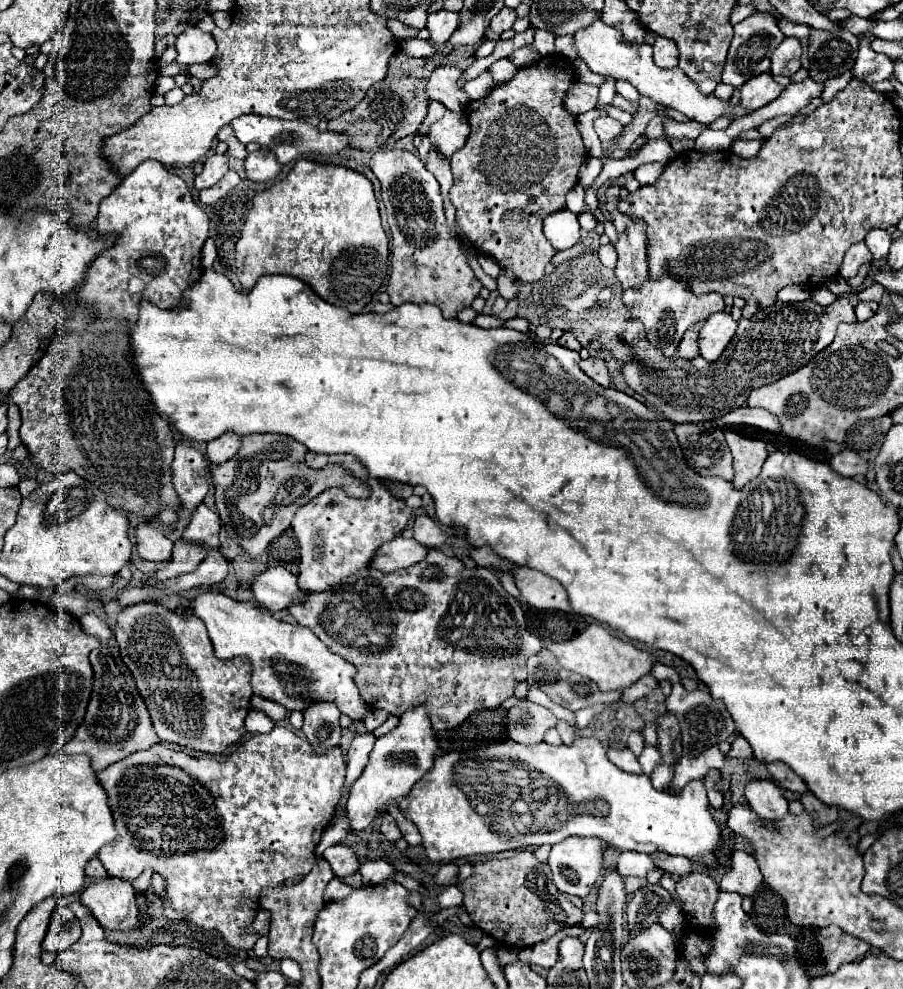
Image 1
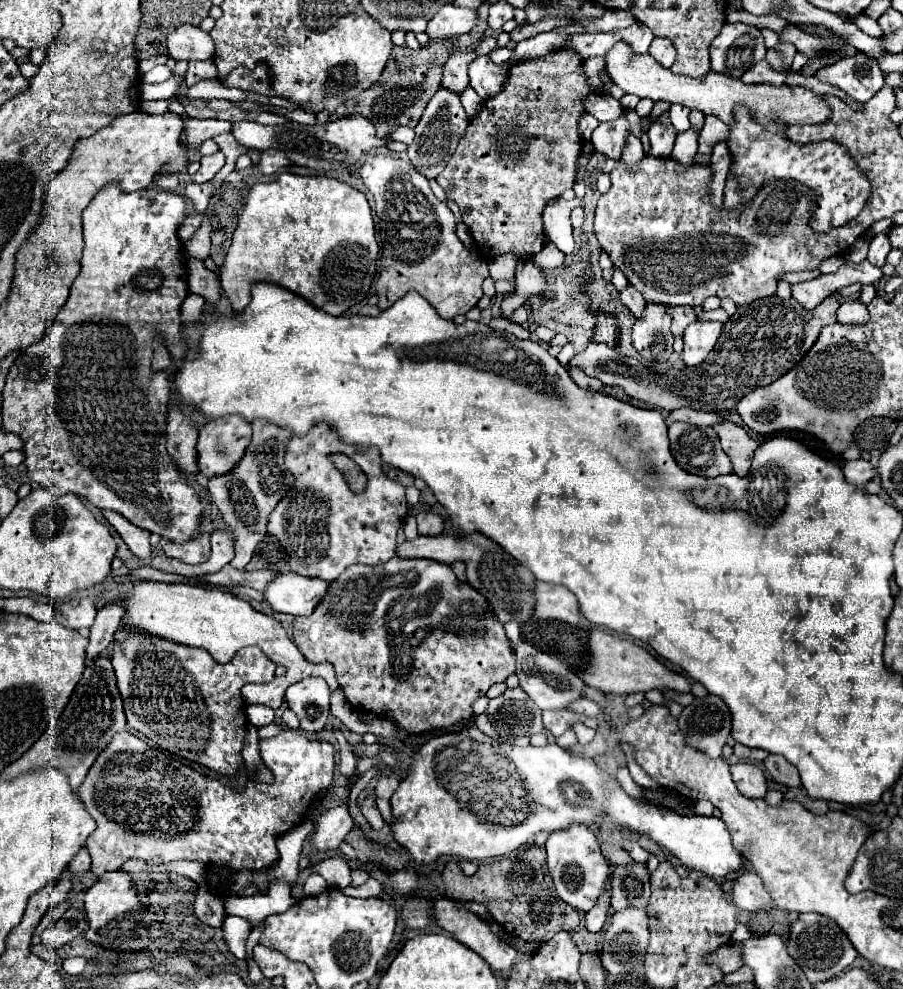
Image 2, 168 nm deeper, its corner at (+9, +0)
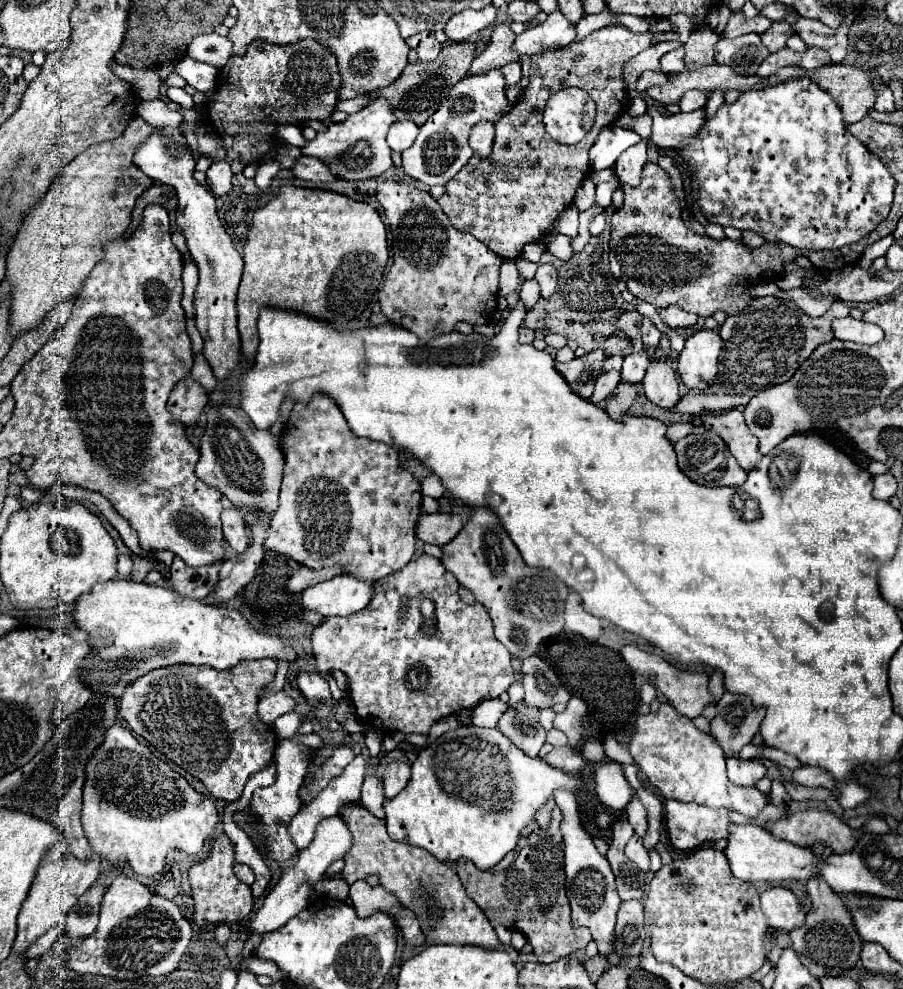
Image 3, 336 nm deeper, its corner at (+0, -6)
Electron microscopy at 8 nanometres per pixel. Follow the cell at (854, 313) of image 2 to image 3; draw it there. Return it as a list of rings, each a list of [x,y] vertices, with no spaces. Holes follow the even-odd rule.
[[[852,316],[836,318],[832,322],[832,332],[836,340],[848,340],[848,342],[860,342],[860,344],[876,344],[882,340],[882,330],[876,324],[854,320]]]

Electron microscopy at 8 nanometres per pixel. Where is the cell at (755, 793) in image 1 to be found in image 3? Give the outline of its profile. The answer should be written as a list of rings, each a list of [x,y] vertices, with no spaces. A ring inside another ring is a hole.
[[[728,754],[728,778],[738,786],[754,786],[764,774],[766,768],[760,760],[742,760],[740,754]]]

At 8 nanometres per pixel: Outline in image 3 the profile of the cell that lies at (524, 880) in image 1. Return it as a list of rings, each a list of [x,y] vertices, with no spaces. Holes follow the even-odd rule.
[[[558,806],[552,808],[552,820],[546,830],[536,828],[528,834],[526,844],[520,848],[518,858],[504,872],[482,872],[470,860],[460,858],[456,872],[460,882],[478,908],[486,914],[490,924],[504,926],[508,930],[522,932],[534,948],[538,962],[550,964],[566,958],[592,940],[586,928],[574,930],[570,924],[570,906],[564,890],[564,842],[560,836],[562,812]]]

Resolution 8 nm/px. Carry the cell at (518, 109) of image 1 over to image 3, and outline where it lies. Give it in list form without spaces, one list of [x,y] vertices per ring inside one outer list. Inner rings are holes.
[[[606,26],[602,30],[596,30],[588,34],[586,38],[572,42],[564,48],[546,48],[540,54],[532,56],[532,70],[530,70],[530,82],[524,92],[524,98],[514,104],[514,110],[506,114],[500,122],[496,122],[496,138],[494,138],[494,152],[490,160],[478,160],[472,158],[458,174],[454,180],[446,184],[446,194],[440,196],[436,202],[444,210],[444,214],[450,218],[452,226],[460,232],[470,232],[476,240],[484,242],[494,254],[502,256],[504,260],[516,260],[522,254],[524,244],[542,240],[546,236],[548,226],[560,216],[560,212],[572,204],[576,188],[580,182],[590,174],[590,162],[588,162],[588,150],[596,142],[598,134],[602,128],[610,126],[624,110],[626,110],[626,98],[624,94],[624,64],[646,50],[650,46],[652,34],[634,34],[632,30],[624,26]],[[564,88],[582,88],[586,90],[596,106],[598,106],[598,116],[584,140],[580,140],[574,146],[564,146],[556,140],[550,138],[550,134],[544,130],[542,124],[542,108],[548,100],[550,94],[564,90]]]

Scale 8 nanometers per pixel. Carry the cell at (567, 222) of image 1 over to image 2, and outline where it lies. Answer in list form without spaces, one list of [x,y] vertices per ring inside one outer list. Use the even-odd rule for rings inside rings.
[[[557,198],[549,202],[543,210],[543,228],[545,236],[563,252],[569,254],[575,248],[575,238],[573,238],[573,226],[569,222],[569,214],[575,208],[575,202]]]

